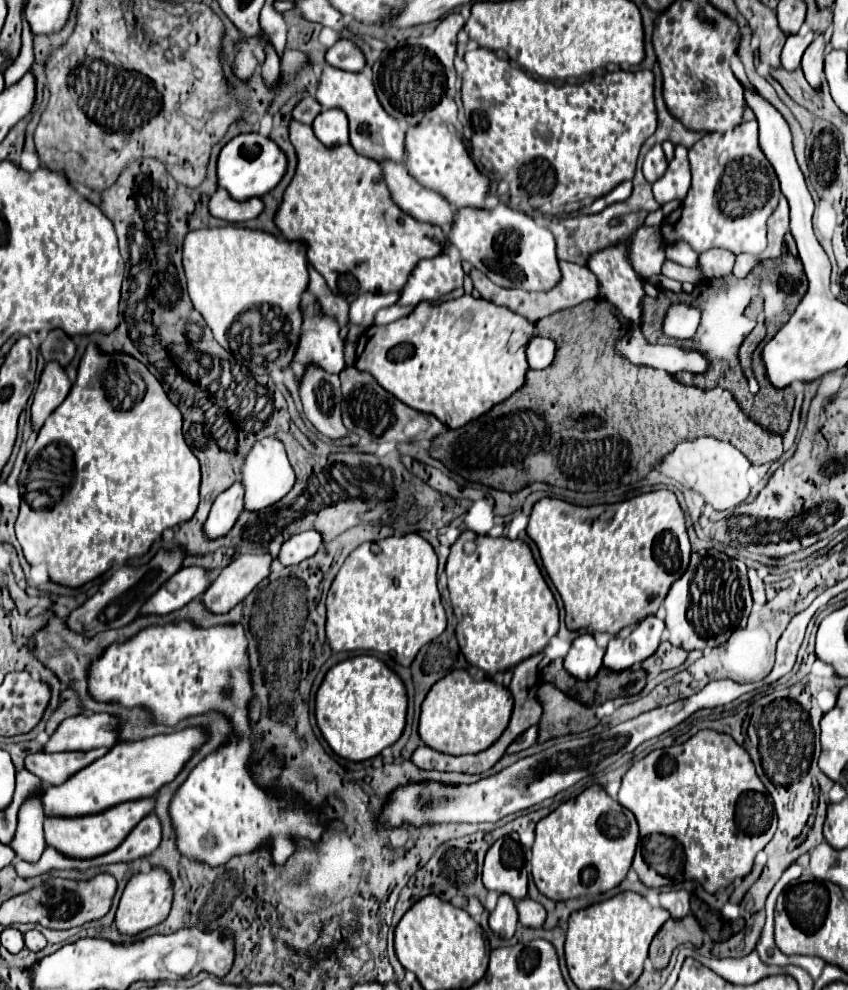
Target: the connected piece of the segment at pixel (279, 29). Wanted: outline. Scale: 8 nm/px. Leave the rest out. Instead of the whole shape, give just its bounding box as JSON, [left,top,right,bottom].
[259,1,287,59]

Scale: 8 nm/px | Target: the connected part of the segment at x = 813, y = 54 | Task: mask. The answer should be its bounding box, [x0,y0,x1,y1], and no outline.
[802,35,826,89]

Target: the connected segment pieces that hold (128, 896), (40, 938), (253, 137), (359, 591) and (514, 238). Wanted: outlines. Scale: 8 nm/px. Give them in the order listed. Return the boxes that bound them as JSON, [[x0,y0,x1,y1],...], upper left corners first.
[[114,865,172,935],[24,929,46,951],[216,133,286,201],[326,533,446,667],[448,205,562,291]]

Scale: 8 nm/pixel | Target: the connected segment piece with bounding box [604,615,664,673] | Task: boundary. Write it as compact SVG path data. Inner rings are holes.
M654 615L646 617L626 639L614 637L608 643L604 655L604 667L618 673L634 667L636 663L642 663L658 649L662 641L662 631L664 631L664 621L660 621Z

